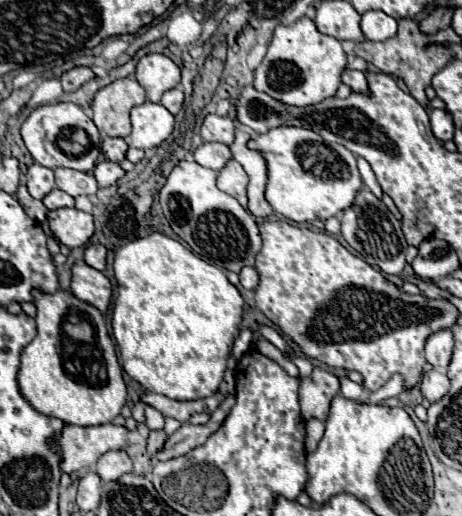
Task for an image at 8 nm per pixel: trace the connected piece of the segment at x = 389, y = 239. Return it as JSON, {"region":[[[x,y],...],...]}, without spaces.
{"region":[[[362,188],[356,196],[356,202],[346,208],[340,216],[342,222],[342,236],[344,240],[364,258],[374,260],[374,264],[386,274],[402,274],[406,264],[406,240],[400,230],[400,220],[386,208],[386,204],[376,198],[368,188]]]}

